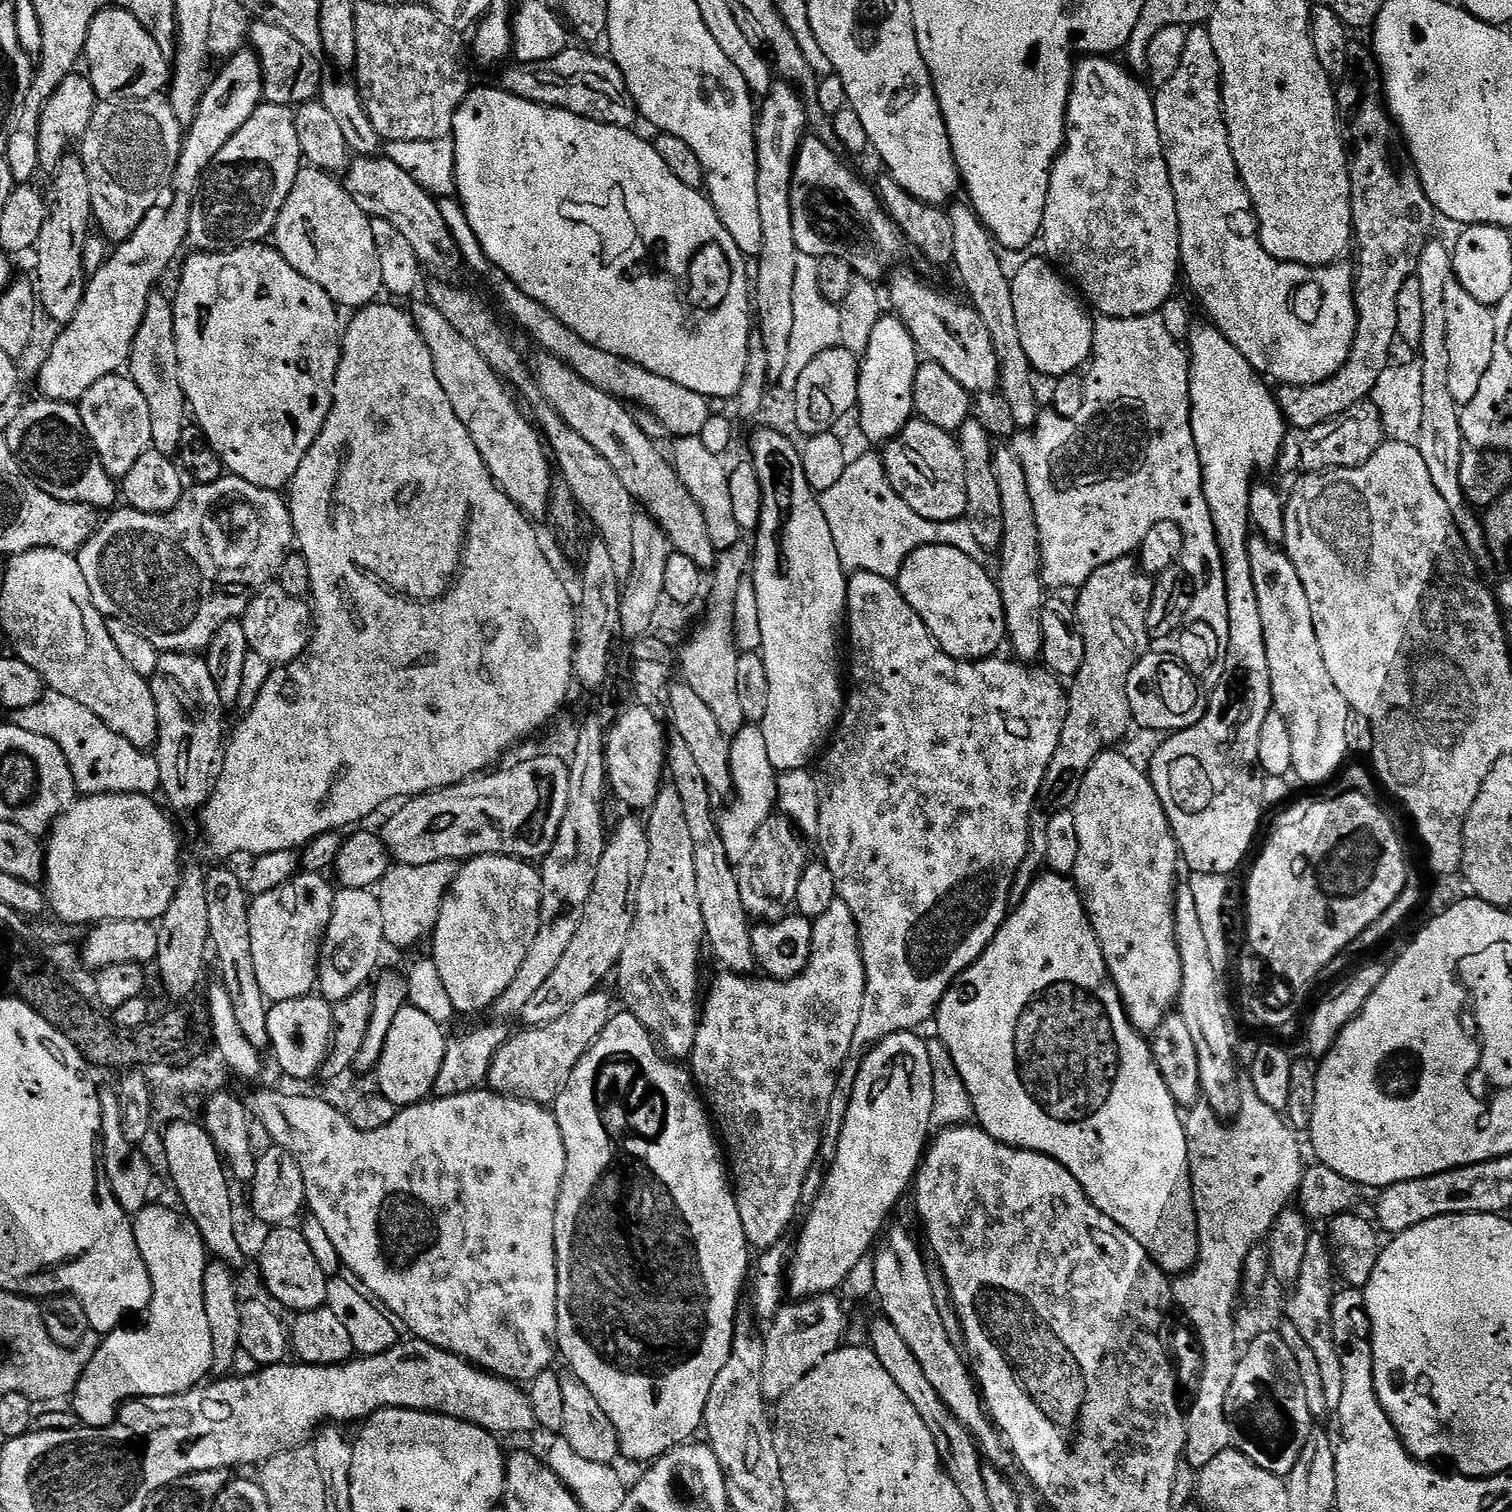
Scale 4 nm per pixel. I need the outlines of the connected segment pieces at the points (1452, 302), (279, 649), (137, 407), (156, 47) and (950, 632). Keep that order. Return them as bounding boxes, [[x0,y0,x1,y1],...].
[[1446,281,1494,406],[241,584,314,666],[78,374,152,478],[84,8,170,102],[898,544,1007,662]]

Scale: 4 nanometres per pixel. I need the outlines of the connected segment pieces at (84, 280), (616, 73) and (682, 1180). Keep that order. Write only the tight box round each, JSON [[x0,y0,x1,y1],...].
[[34,154,94,326],[502,46,638,128],[554,1010,750,1462]]

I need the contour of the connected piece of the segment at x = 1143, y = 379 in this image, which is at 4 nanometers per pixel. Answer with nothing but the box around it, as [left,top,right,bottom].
[1014,314,1230,646]

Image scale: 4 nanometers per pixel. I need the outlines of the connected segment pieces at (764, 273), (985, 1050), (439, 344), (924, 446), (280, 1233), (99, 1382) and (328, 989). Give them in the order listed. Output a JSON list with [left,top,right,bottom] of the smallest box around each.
[[754,83,809,384],[934,874,1200,1273],[410,302,554,518],[882,418,966,522],[258,1226,329,1313],[74,1202,214,1428],[319,888,385,1002]]

